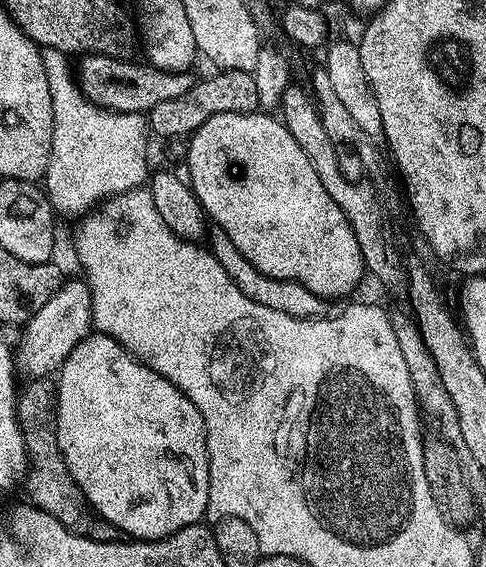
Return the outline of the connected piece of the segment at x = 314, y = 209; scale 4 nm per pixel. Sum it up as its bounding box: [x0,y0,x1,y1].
[185,111,365,299]

